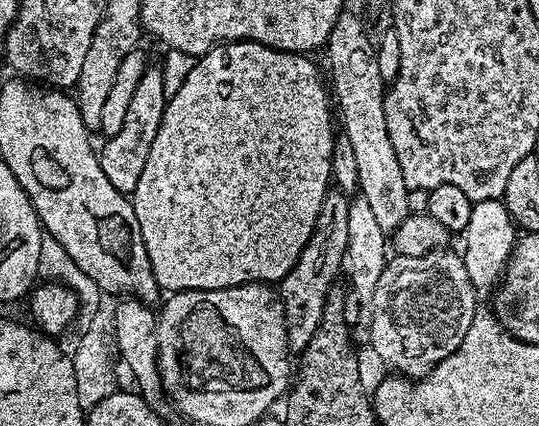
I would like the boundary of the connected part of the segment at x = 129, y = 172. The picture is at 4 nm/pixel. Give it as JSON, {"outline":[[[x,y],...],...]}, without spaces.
{"outline":[[[155,62],[148,63],[141,82],[137,82],[137,91],[129,102],[129,110],[125,114],[125,123],[117,134],[106,137],[98,149],[99,165],[105,170],[105,178],[117,186],[124,194],[134,194],[137,182],[141,179],[141,170],[145,170],[145,161],[149,159],[149,150],[153,150],[153,138],[157,138],[157,130],[161,126],[161,118],[165,114],[165,106],[169,99],[169,87],[161,69]]]}

